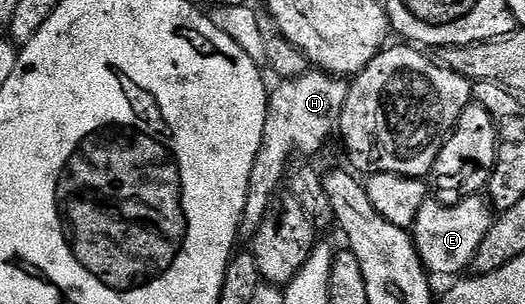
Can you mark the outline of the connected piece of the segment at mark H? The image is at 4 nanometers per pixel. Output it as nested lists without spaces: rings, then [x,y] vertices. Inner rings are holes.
[[[309,69],[300,76],[283,78],[278,83],[279,87],[269,92],[264,137],[252,165],[252,177],[248,181],[248,201],[242,214],[240,231],[243,236],[253,237],[266,220],[266,214],[270,212],[276,199],[274,194],[287,178],[294,150],[302,155],[314,155],[329,141],[330,134],[335,134],[344,101],[350,92],[350,83],[342,79],[345,78],[322,69]]]

